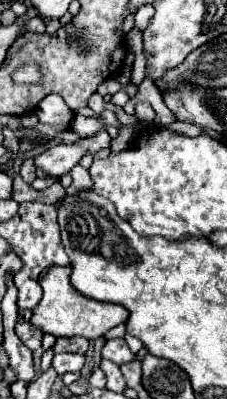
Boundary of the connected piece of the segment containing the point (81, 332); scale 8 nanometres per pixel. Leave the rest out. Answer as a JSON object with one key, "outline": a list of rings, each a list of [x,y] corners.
{"outline":[[[50,266],[42,278],[40,278],[40,286],[44,290],[42,300],[38,302],[38,306],[32,310],[32,318],[30,322],[40,328],[44,334],[52,334],[56,338],[68,338],[68,336],[84,336],[88,340],[100,338],[104,336],[110,328],[126,322],[128,318],[128,310],[122,308],[120,304],[110,304],[110,302],[98,302],[98,300],[90,300],[86,296],[82,296],[80,292],[76,292],[70,282],[70,266]]]}

